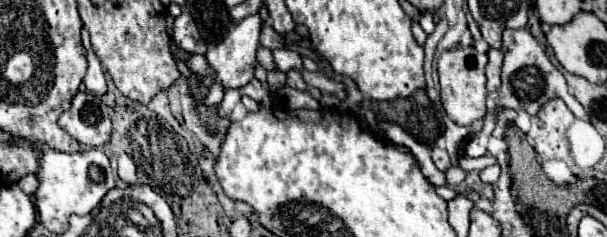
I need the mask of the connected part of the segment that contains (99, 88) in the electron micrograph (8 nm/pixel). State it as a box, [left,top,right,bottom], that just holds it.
[82,28,106,94]

